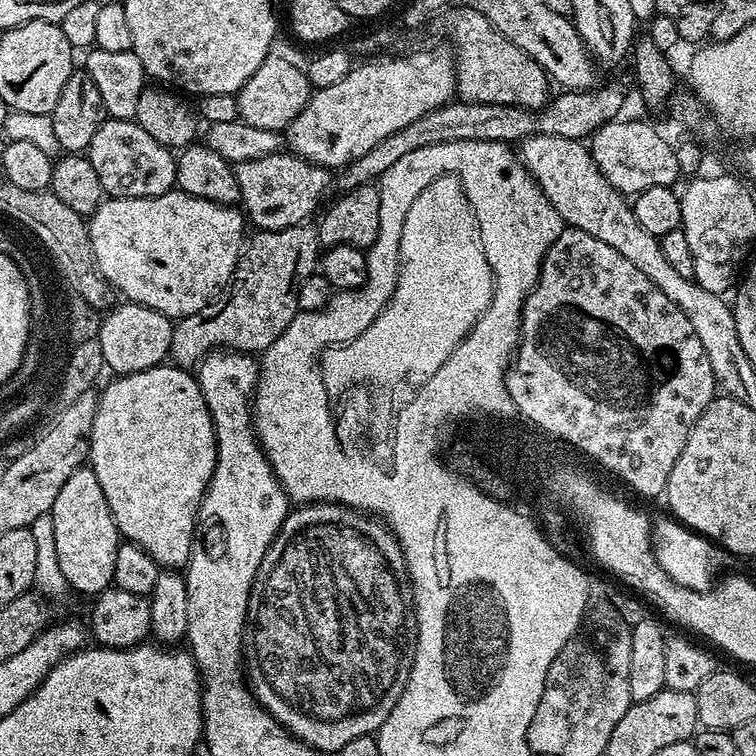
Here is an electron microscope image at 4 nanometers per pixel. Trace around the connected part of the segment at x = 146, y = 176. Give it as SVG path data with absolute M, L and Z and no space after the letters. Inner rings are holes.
M105 119L98 134L90 138L90 146L86 149L86 155L90 166L94 166L94 174L98 174L98 182L104 187L109 197L154 198L176 188L176 156L173 149L159 144L155 135L143 123L136 120Z

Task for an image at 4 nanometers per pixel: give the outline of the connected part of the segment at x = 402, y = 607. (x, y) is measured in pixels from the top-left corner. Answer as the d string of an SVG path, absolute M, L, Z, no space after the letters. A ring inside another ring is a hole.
M306 504L293 507L282 522L270 550L266 550L266 558L262 558L254 590L248 596L248 624L250 656L251 659L252 656L256 659L256 665L253 668L251 665L246 672L252 694L300 743L317 748L321 754L339 754L346 742L379 732L382 722L390 718L390 710L394 710L398 698L402 698L402 690L406 690L406 682L410 678L416 657L416 614L412 603L412 580L408 576L406 558L396 541L396 535L383 520L358 512L355 508L345 508L343 504Z

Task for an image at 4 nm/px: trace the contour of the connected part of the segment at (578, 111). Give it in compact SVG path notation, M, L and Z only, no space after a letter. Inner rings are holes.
M612 88L609 92L600 91L585 90L583 92L573 92L564 90L559 93L561 96L557 98L556 104L554 100L554 102L539 110L519 108L518 106L502 106L501 104L467 104L466 101L457 99L455 102L446 103L441 108L435 108L418 118L414 118L414 122L410 122L410 126L402 126L402 130L382 138L382 142L378 142L378 146L374 146L374 150L366 150L366 154L362 154L362 158L352 160L344 165L343 168L339 169L337 176L340 177L337 180L335 177L335 187L337 184L340 190L347 190L379 181L380 176L386 174L386 170L390 170L390 166L394 166L394 162L398 162L398 158L403 158L405 154L410 154L413 150L420 150L422 146L434 146L438 142L456 142L458 140L519 142L527 136L536 135L537 132L550 134L551 136L561 136L562 138L584 140L591 137L593 132L597 132L603 124L609 124L609 122L617 119L623 113L620 112L624 108L624 92L622 89Z

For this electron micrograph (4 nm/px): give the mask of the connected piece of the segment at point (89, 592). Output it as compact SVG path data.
M91 467L74 470L66 478L50 513L54 522L54 546L58 549L58 562L69 589L74 593L95 598L105 592L114 578L114 558L118 558L118 546L122 543L119 530L110 514L106 494L98 486L98 478Z

